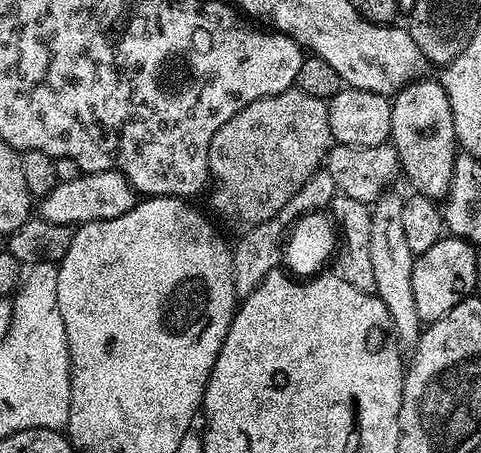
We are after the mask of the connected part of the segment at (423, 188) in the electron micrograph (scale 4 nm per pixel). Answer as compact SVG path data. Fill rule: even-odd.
M421 77L391 96L391 144L400 162L403 178L413 183L421 195L437 201L443 200L450 189L454 161L458 154L454 113L442 86L435 78Z

